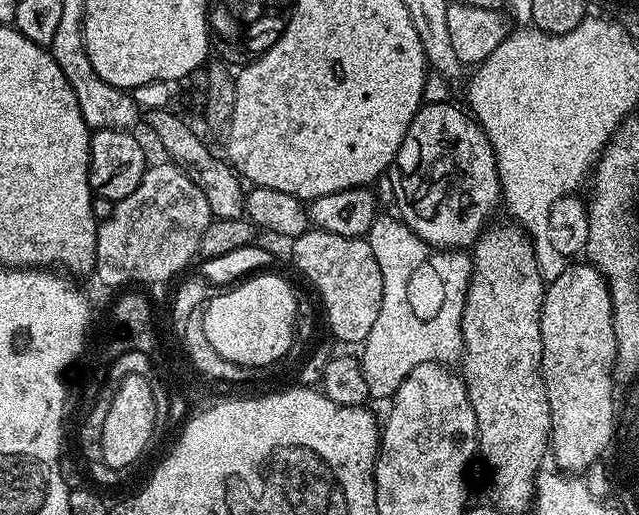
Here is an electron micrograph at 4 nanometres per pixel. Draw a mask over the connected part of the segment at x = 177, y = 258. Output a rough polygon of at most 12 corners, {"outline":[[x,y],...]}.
{"outline":[[151,164],[99,224],[100,284],[154,285],[197,255],[204,191]]}

